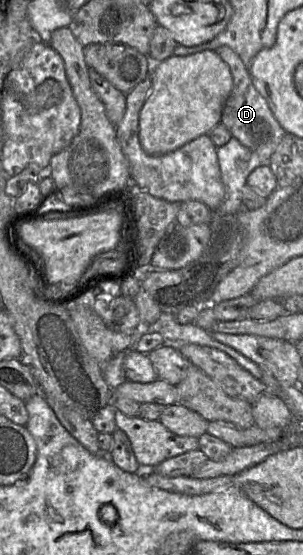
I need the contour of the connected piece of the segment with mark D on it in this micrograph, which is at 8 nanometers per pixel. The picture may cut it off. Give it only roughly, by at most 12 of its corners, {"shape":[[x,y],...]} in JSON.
{"shape":[[226,45],[233,88],[220,123],[269,165],[286,131]]}

